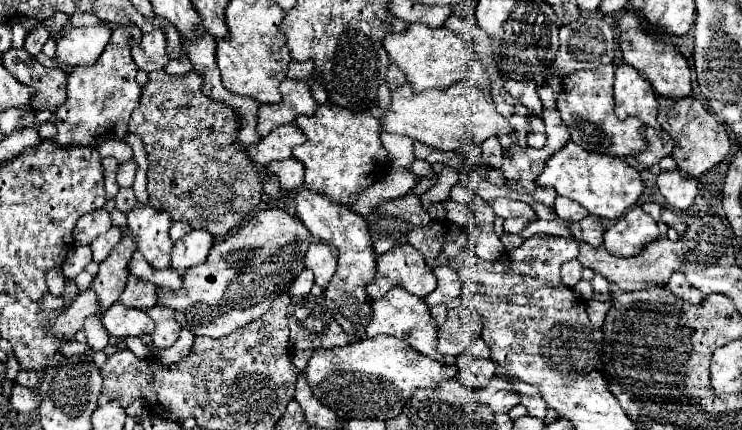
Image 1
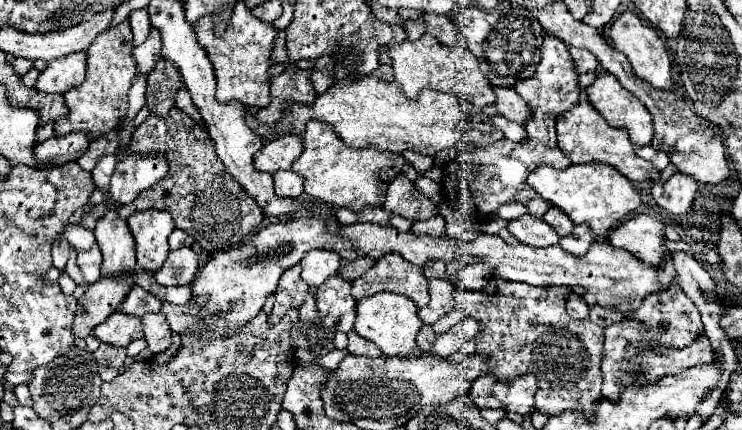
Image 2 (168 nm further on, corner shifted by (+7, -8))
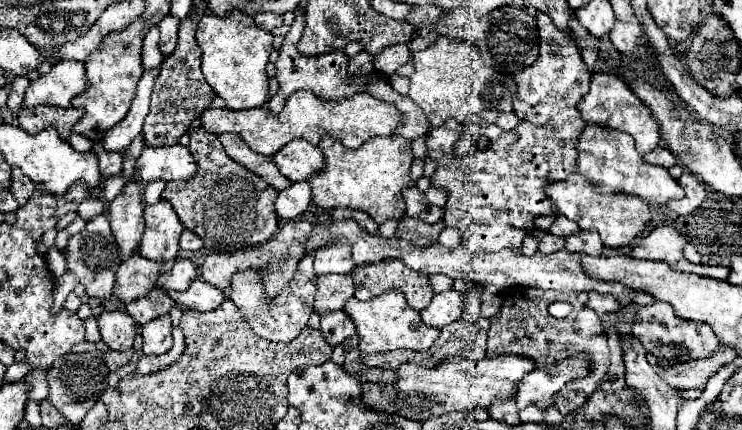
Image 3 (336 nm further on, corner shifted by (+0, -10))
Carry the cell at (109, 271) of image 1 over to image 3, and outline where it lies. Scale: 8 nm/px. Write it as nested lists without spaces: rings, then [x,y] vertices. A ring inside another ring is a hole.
[[[129,180],[125,190],[109,204],[109,222],[113,238],[119,246],[119,258],[127,260],[139,250],[145,230],[143,194],[135,180]]]

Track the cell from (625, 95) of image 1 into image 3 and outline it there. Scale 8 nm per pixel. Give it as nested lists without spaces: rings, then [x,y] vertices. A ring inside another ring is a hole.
[[[595,72],[593,78],[591,78],[591,90],[587,92],[585,100],[581,100],[577,110],[581,112],[581,116],[587,124],[595,122],[595,124],[601,124],[601,126],[631,134],[639,154],[651,152],[653,148],[659,146],[659,124],[657,124],[657,120],[653,118],[649,108],[631,92],[627,82],[617,74]]]

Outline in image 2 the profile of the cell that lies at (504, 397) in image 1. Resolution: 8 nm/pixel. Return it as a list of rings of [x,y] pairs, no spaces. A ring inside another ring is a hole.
[[[524,374],[514,378],[512,382],[496,382],[494,396],[506,406],[510,412],[532,414],[534,412],[534,392],[538,390],[538,380],[534,374]]]

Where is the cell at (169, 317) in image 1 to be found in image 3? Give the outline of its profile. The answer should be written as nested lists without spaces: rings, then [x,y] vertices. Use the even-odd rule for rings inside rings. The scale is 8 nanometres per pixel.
[[[165,314],[147,322],[141,328],[143,334],[143,354],[165,354],[173,346],[171,338],[171,318]]]

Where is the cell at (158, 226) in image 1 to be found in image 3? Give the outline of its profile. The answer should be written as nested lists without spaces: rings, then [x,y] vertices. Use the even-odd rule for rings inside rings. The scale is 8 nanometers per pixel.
[[[159,200],[153,206],[145,206],[145,234],[139,254],[155,262],[175,260],[179,254],[181,232],[183,224],[169,202]]]

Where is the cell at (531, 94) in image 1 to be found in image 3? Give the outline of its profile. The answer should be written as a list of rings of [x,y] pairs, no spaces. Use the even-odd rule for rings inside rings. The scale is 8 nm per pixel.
[[[511,110],[511,112],[503,112],[499,118],[497,118],[497,124],[503,128],[503,130],[511,130],[519,124],[519,118],[517,114]]]

